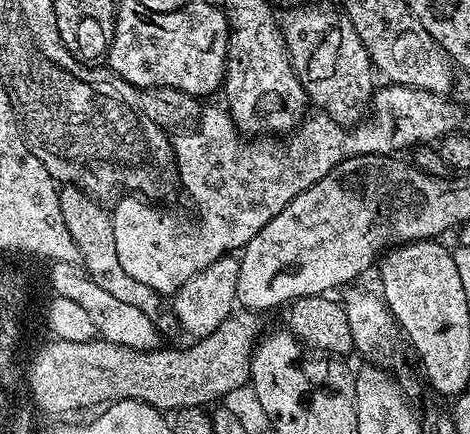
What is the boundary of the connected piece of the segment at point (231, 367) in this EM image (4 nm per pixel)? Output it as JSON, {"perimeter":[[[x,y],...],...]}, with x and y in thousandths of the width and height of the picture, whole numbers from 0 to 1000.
{"perimeter":[[[528,712],[498,714],[494,726],[440,776],[419,781],[396,809],[289,809],[262,795],[206,776],[187,790],[113,781],[98,800],[79,809],[79,820],[57,846],[57,899],[66,929],[81,949],[98,947],[104,956],[138,956],[145,947],[172,947],[179,938],[198,938],[204,929],[230,933],[251,919],[285,919],[321,933],[345,952],[374,952],[387,938],[434,940],[451,919],[470,919],[494,901],[532,880],[530,841],[538,832],[538,802],[547,797],[560,756],[549,719]]]}

